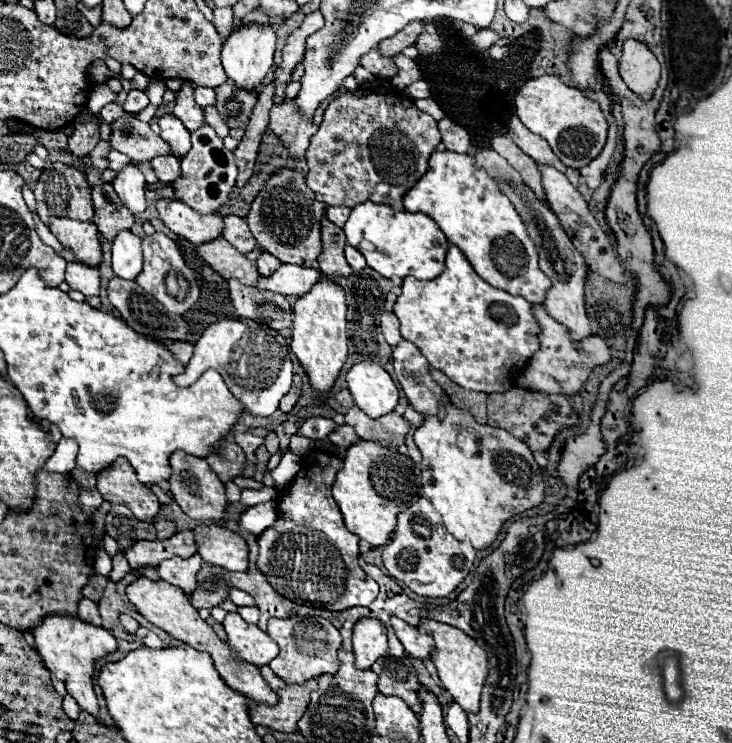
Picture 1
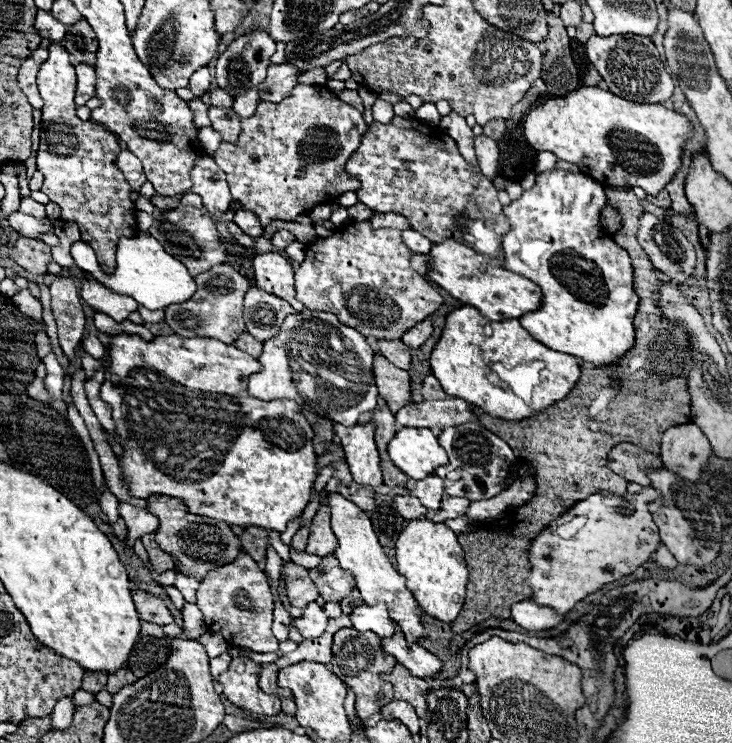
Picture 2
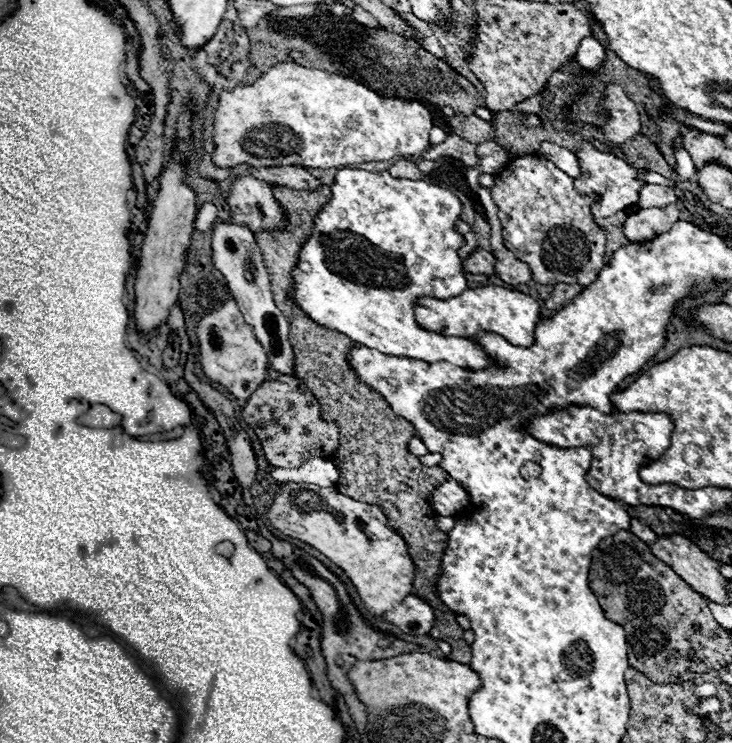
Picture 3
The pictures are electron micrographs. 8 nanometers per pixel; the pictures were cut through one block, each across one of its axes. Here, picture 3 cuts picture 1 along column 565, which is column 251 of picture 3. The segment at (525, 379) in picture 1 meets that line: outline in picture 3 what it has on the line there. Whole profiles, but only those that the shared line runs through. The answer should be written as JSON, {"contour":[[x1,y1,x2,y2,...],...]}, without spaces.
{"contour":[[230,292,226,294,226,300,218,310,206,314,200,320,200,324,196,326,196,336,200,344,198,362,206,378,224,386,238,400,246,400,258,386,262,386,264,372,266,372,264,348,256,340,252,326,248,326,242,320,238,304]]}

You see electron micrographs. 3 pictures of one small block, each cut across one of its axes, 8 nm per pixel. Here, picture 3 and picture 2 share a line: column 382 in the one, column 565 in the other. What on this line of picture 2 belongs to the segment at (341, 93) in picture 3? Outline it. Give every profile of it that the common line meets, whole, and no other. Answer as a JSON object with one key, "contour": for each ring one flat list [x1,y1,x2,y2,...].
{"contour":[[584,86,570,92,566,98,552,98,532,108,524,118,524,136,538,152,552,152,560,160,576,164,586,176,604,186,640,186,648,196,658,196,682,166,684,144,692,138,692,122,688,122,684,114,668,110,662,104,636,104,596,86]]}

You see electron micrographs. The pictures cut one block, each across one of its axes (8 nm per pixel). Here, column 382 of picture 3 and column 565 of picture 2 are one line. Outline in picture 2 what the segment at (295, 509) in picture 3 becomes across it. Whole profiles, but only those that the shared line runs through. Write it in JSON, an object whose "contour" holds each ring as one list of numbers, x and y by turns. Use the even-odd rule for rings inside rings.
{"contour":[[642,488,638,494,624,494,616,496,612,492,596,492,588,496,582,502,576,502,564,516,560,516,554,524,548,526,548,540,532,540,530,544,530,586,532,586,532,600,538,602,540,606,550,606,558,614,568,614,580,600,584,600,588,594,598,592,602,586,616,582,624,576,630,576,636,568,640,568,644,562,652,558,652,554,660,546,658,538,658,526,652,522,652,514,648,510,648,504,660,498,660,492,654,488],[576,516,586,516,586,524,576,532,574,538,564,540,556,534,556,528,564,522,570,522]]}

